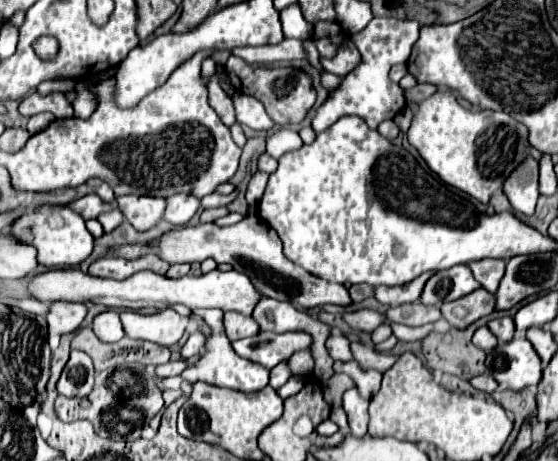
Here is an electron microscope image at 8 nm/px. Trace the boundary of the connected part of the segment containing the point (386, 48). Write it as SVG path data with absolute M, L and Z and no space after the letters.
M374 18L362 32L358 32L354 42L362 54L362 62L348 76L344 76L342 86L330 92L326 102L316 110L316 116L312 118L314 132L326 130L342 116L360 116L370 128L378 128L380 122L394 118L406 106L406 98L400 84L392 82L388 72L394 64L408 62L418 34L420 22L400 18Z

